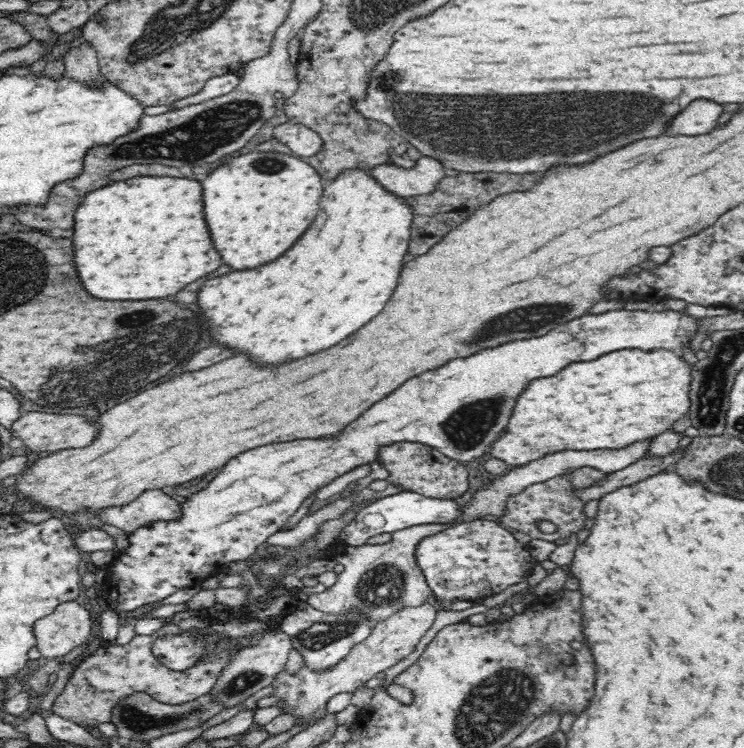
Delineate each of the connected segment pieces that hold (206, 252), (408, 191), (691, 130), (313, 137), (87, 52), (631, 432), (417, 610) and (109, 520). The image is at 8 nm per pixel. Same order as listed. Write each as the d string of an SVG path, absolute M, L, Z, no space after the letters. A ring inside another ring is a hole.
M138 176L90 192L74 214L74 262L84 288L102 300L166 298L186 284L222 266L212 246L202 208L202 186L196 180L172 176Z
M424 156L418 159L414 168L379 165L372 167L370 174L384 189L405 199L436 190L438 182L446 177L439 160Z
M696 100L684 110L684 116L676 116L668 124L668 132L680 134L680 136L708 134L718 124L720 116L722 116L720 104L710 100Z
M287 121L273 128L273 136L300 157L314 156L323 148L322 138L310 127Z
M81 42L81 45L70 51L70 54L66 56L66 76L80 82L80 84L86 84L86 86L100 86L100 72L98 72L98 58L96 51L92 45Z
M666 349L652 350L652 352L644 352L644 350L616 350L602 356L602 358L596 358L592 362L576 362L572 366L566 366L564 370L560 370L560 374L554 374L552 378L538 378L534 380L532 384L528 384L528 390L524 390L524 394L520 394L514 410L512 410L512 418L510 418L510 424L508 428L504 430L504 434L499 436L491 444L491 456L504 461L506 465L512 465L513 467L520 467L528 464L529 462L538 460L546 454L552 454L552 452L560 452L560 450L598 450L598 448L626 448L630 446L632 442L642 442L642 440L648 440L648 438L654 438L658 434L662 434L664 430L670 430L672 424L680 418L684 418L690 410L690 382L692 382L692 370L693 366L684 362L684 357L678 356L676 352L670 352Z
M429 600L422 606L398 610L390 618L374 624L368 638L356 644L342 661L332 668L326 668L324 672L314 672L304 664L296 675L290 675L284 668L272 682L275 687L273 695L281 700L276 705L286 713L298 716L301 722L295 725L295 730L303 732L314 720L320 720L328 714L326 703L332 696L339 692L355 692L358 687L361 688L368 680L376 677L378 672L388 670L413 653L420 638L432 626L437 612L433 601Z
M146 490L128 506L104 508L100 520L130 534L136 528L150 526L152 522L176 522L180 519L180 504L160 490Z

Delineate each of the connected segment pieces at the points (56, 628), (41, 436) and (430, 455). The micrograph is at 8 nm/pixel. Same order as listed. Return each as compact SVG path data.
M63 602L52 614L39 618L33 631L42 657L56 659L86 644L92 634L92 618L78 602Z
M28 412L23 416L20 415L10 431L13 436L22 440L30 451L56 453L64 448L82 448L92 444L96 438L96 430L98 428L82 416Z
M401 442L379 450L377 460L388 471L386 483L402 486L406 491L430 498L465 499L468 497L468 471L457 460L421 442Z

